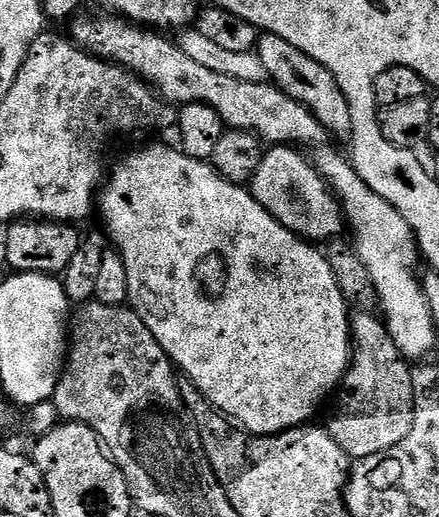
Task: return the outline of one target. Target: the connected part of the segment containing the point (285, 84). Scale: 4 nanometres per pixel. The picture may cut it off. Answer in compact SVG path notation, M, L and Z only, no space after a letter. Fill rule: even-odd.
M266 33L260 34L257 54L261 57L261 65L265 65L265 73L270 82L289 93L293 101L301 101L301 105L311 110L332 136L350 136L351 122L349 105L345 105L345 93L341 93L341 85L337 85L333 73L329 73L325 65L313 61L309 53L301 53L297 45L289 45L289 41Z

